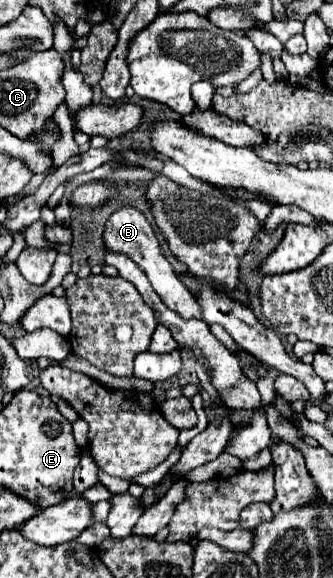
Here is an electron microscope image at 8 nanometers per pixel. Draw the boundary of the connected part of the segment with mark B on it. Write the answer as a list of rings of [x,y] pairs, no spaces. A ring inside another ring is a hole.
[[[122,205],[120,209],[116,209],[110,219],[106,221],[106,229],[104,229],[104,245],[108,251],[114,253],[126,253],[148,277],[148,281],[152,283],[152,289],[162,297],[162,301],[176,313],[180,313],[184,319],[190,317],[198,317],[200,319],[200,307],[198,303],[192,299],[192,295],[188,293],[188,289],[180,283],[180,279],[176,277],[172,265],[168,263],[166,255],[160,249],[160,241],[156,237],[154,227],[150,225],[150,221],[146,219],[146,215],[132,207],[132,205]]]

